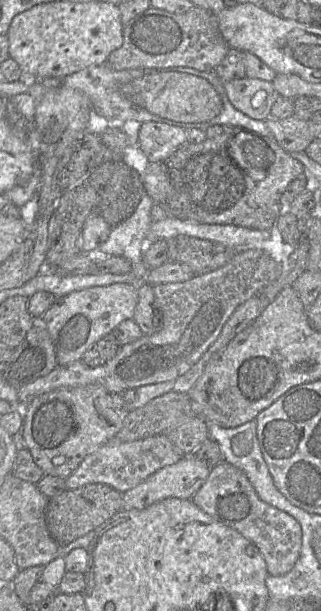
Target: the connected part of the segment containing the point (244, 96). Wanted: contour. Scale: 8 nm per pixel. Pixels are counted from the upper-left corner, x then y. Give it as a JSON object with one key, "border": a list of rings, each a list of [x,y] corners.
{"border":[[[244,77],[223,82],[231,104],[248,117],[265,121],[271,117],[271,108],[280,95],[272,82]]]}

